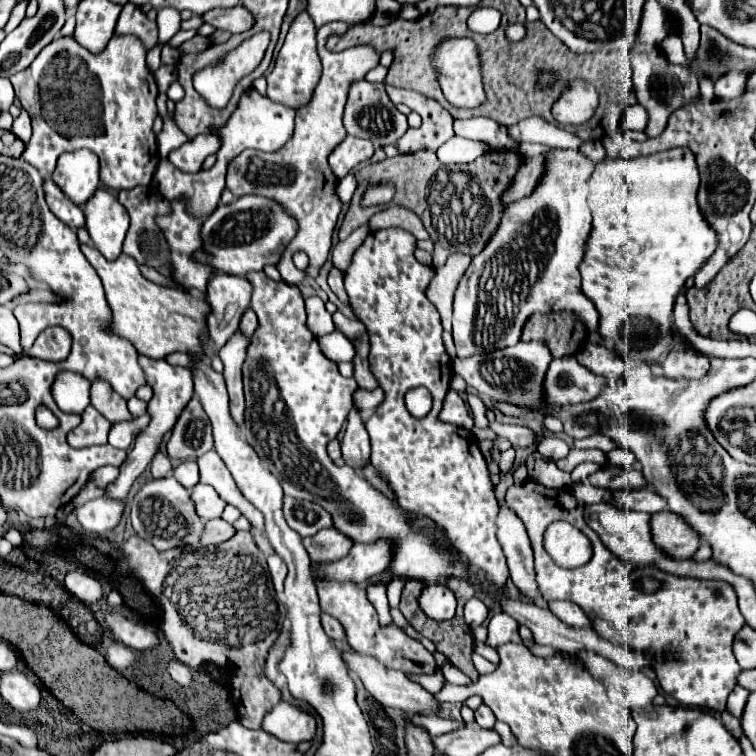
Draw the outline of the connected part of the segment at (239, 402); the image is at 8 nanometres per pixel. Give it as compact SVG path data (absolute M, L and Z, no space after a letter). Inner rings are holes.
M237 331L227 341L227 345L219 351L219 357L225 365L223 377L229 391L231 417L239 427L245 423L245 397L243 397L243 383L241 383L241 365L245 361L245 347L247 347L247 337L239 335Z

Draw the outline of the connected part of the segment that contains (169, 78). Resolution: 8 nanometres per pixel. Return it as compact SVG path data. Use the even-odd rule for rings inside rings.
M161 65L153 75L155 75L155 81L157 81L157 87L159 89L167 89L173 81L177 81L175 71L169 71L167 65Z

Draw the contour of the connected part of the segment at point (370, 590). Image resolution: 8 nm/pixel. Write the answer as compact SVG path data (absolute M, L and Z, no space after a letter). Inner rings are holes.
M381 581L381 583L369 583L367 585L367 599L373 603L373 607L379 613L379 623L387 625L387 585L389 581Z

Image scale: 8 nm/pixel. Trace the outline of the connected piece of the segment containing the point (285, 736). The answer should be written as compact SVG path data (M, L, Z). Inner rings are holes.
M279 701L273 711L263 719L263 725L261 729L273 737L277 737L279 741L285 741L285 743L303 743L303 741L311 741L313 735L315 735L315 719L285 703L285 701Z

